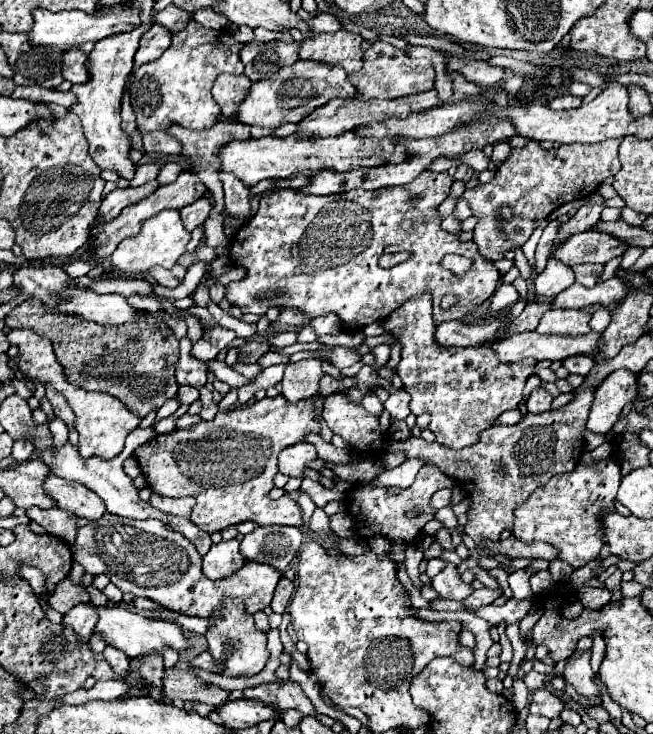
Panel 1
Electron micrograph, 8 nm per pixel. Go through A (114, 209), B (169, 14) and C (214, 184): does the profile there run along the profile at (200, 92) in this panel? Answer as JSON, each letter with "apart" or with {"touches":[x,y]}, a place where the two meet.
{"A":"apart","B":{"touches":[183,28]},"C":{"touches":[191,128]}}

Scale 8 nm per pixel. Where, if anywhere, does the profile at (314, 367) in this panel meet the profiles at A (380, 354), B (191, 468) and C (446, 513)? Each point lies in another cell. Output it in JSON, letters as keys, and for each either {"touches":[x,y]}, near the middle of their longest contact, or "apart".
{"A":"apart","B":{"touches":[298,399]},"C":"apart"}

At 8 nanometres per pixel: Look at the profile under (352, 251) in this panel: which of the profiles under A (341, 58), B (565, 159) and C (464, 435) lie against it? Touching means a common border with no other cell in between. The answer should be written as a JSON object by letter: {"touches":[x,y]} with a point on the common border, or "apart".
{"A":"apart","B":{"touches":[480,253]},"C":{"touches":[416,295]}}

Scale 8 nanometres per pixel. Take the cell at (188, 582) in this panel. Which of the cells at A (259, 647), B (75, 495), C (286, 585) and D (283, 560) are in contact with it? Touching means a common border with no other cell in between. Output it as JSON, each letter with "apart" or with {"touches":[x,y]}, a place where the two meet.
{"A":{"touches":[232,598]},"B":{"touches":[99,518]},"C":{"touches":[275,589]},"D":{"touches":[265,563]}}

